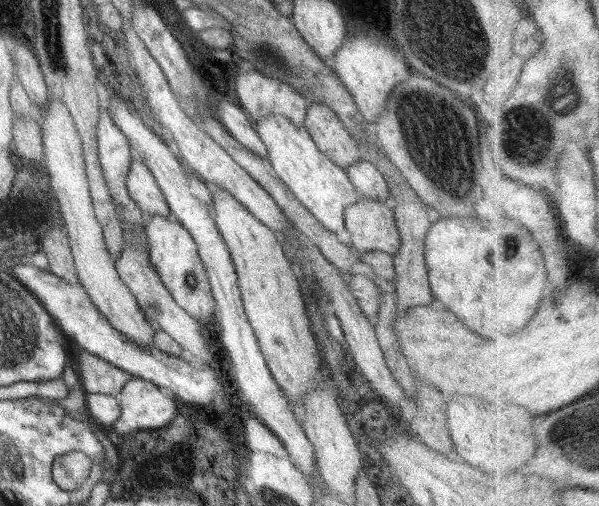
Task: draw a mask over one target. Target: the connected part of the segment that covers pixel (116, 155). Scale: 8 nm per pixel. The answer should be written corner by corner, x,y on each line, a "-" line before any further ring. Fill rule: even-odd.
103,107
95,132
100,165
110,195
123,206
125,222
131,224
131,228
137,228
140,223
144,225
146,216
143,216
137,203
129,198
126,187
126,176
129,174
132,161
129,140
113,122
108,110

